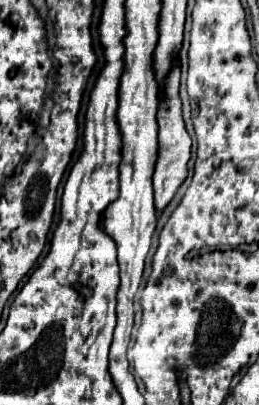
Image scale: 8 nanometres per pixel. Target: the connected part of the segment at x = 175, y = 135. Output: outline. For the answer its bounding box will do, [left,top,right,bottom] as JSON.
[154,68,190,212]

